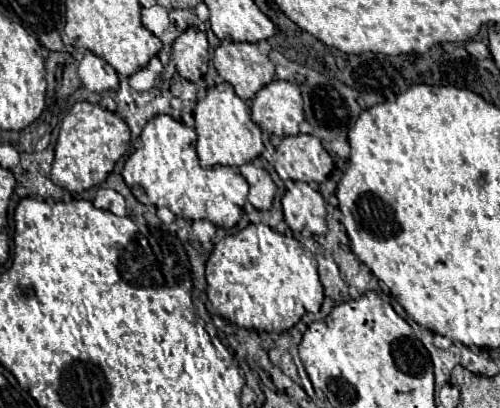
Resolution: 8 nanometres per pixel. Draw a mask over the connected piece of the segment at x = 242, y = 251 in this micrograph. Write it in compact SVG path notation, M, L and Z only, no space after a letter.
M251 223L215 243L205 279L208 310L243 329L283 333L307 313L307 307L315 313L323 303L323 285L313 253L293 235L273 231L261 223Z

